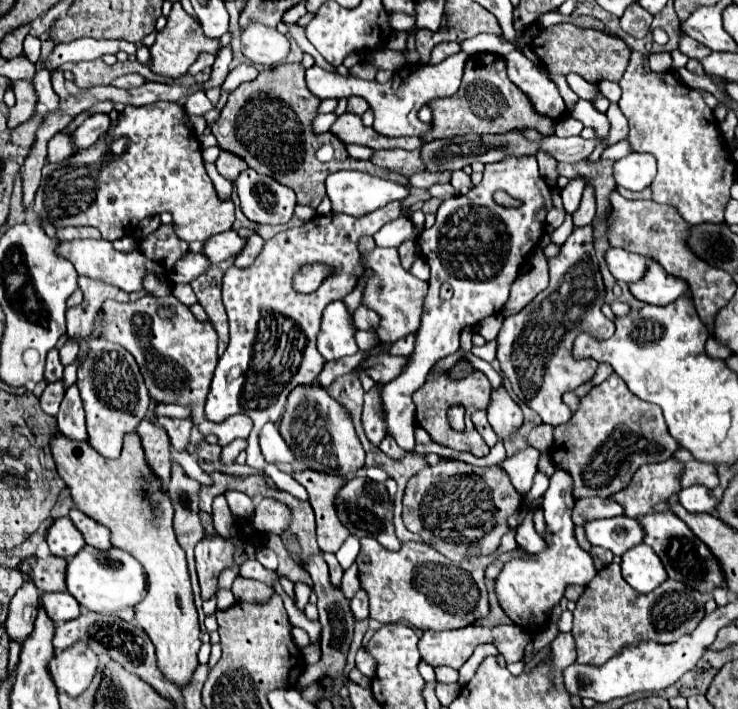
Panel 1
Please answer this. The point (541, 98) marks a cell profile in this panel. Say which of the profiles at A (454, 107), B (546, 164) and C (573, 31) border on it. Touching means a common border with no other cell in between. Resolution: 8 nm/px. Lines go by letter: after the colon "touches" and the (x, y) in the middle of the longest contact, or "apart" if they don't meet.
A: touches (525, 92)
B: apart
C: touches (542, 66)

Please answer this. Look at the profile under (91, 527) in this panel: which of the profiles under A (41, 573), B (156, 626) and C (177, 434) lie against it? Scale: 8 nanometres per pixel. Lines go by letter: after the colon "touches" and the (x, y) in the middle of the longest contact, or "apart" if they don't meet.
A: apart
B: touches (97, 522)
C: apart

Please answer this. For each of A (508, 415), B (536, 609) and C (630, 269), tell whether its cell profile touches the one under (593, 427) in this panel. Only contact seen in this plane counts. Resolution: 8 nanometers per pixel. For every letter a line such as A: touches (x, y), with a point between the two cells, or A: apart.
A: apart
B: touches (572, 479)
C: apart

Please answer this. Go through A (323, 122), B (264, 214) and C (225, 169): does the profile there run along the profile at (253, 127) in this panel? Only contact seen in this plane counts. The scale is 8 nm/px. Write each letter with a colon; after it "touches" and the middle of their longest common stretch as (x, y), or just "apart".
A: touches (314, 130)
B: touches (277, 180)
C: touches (236, 154)

